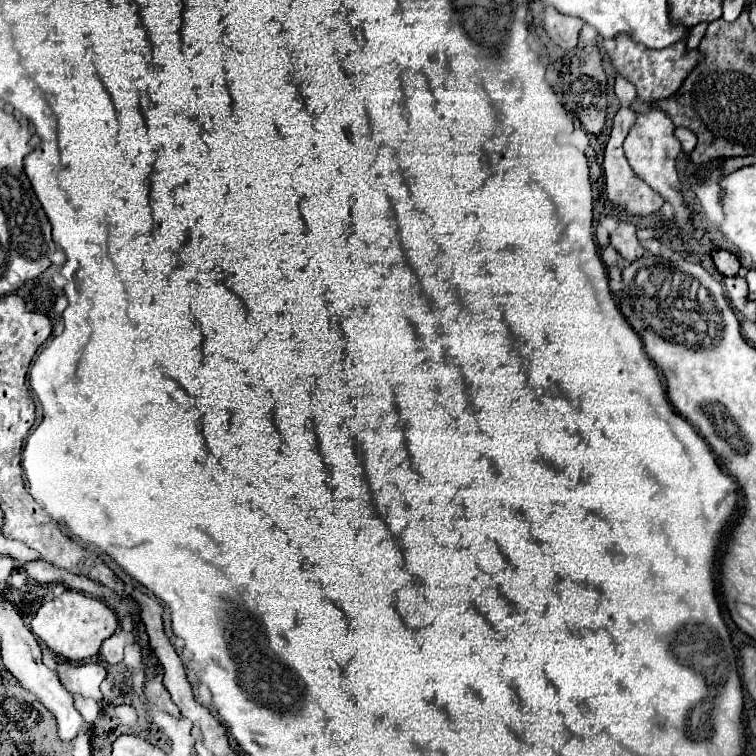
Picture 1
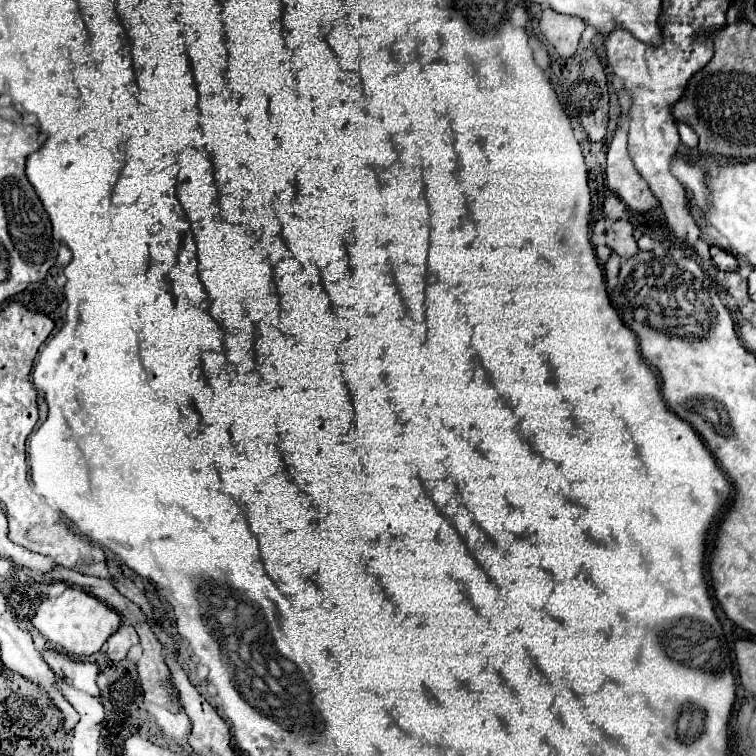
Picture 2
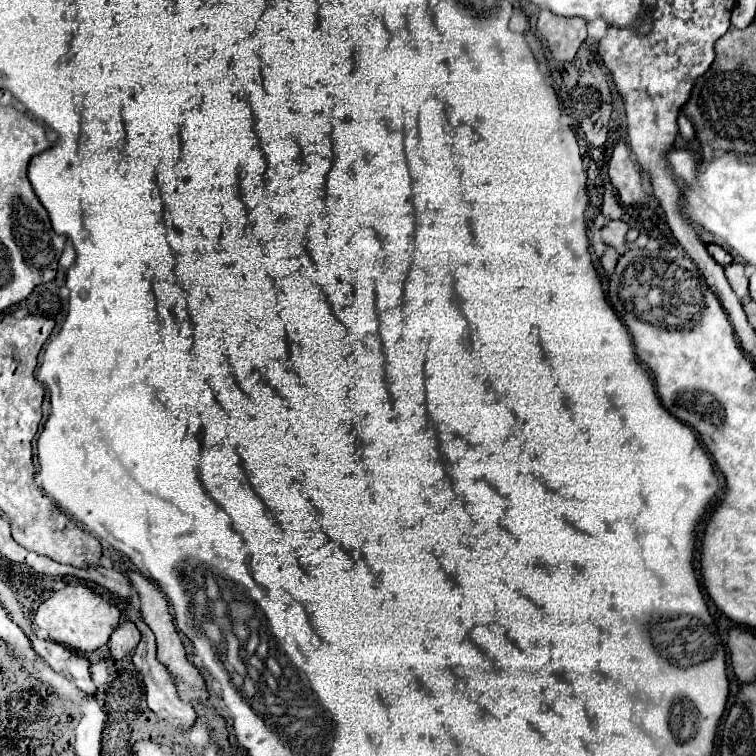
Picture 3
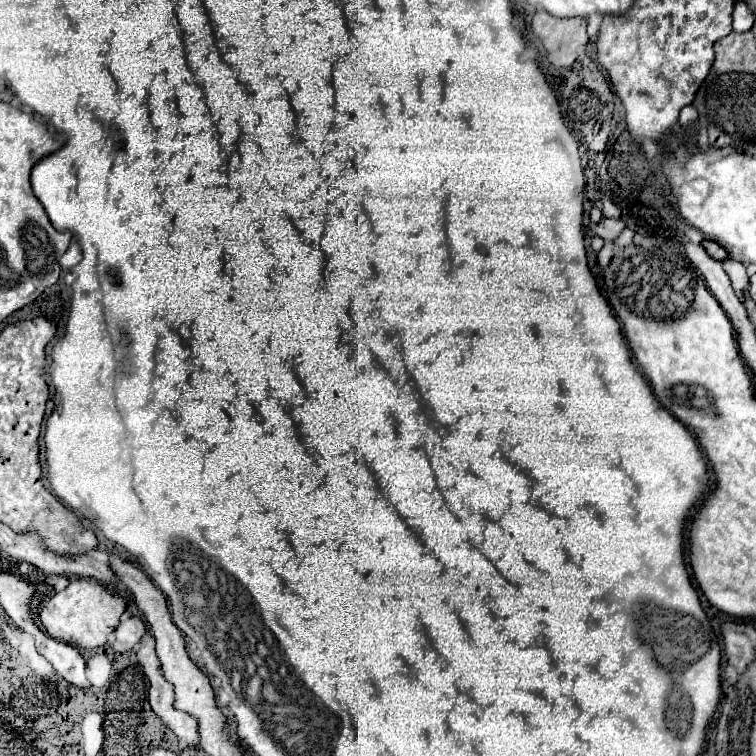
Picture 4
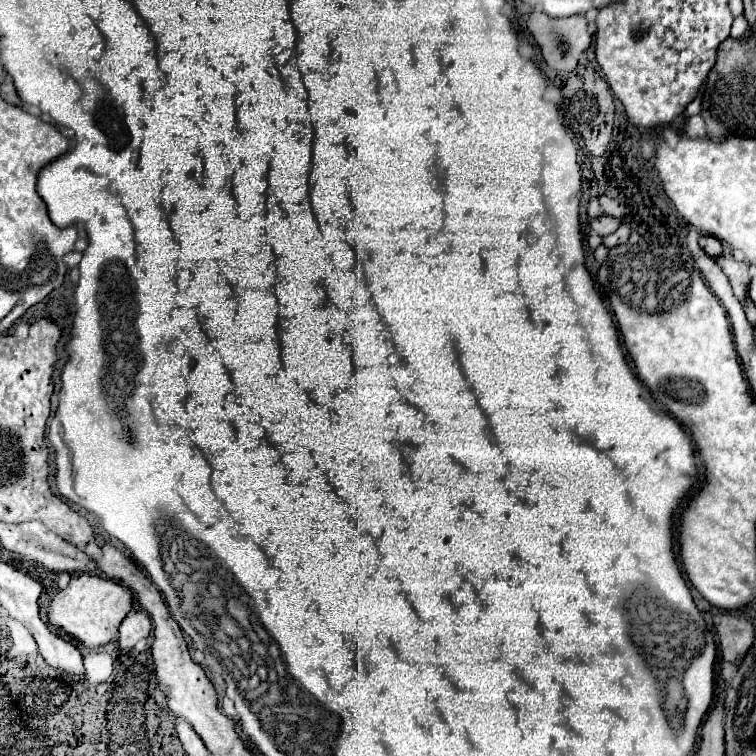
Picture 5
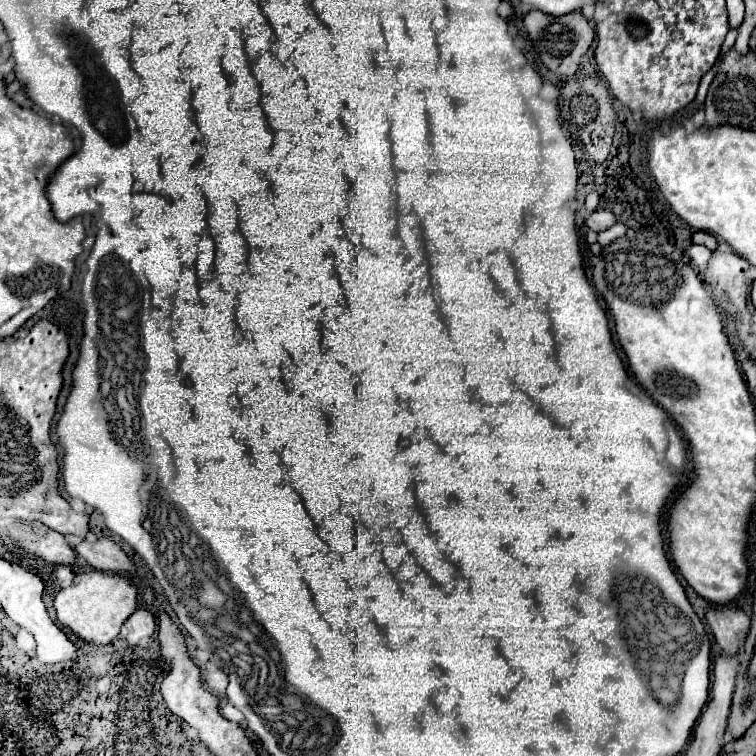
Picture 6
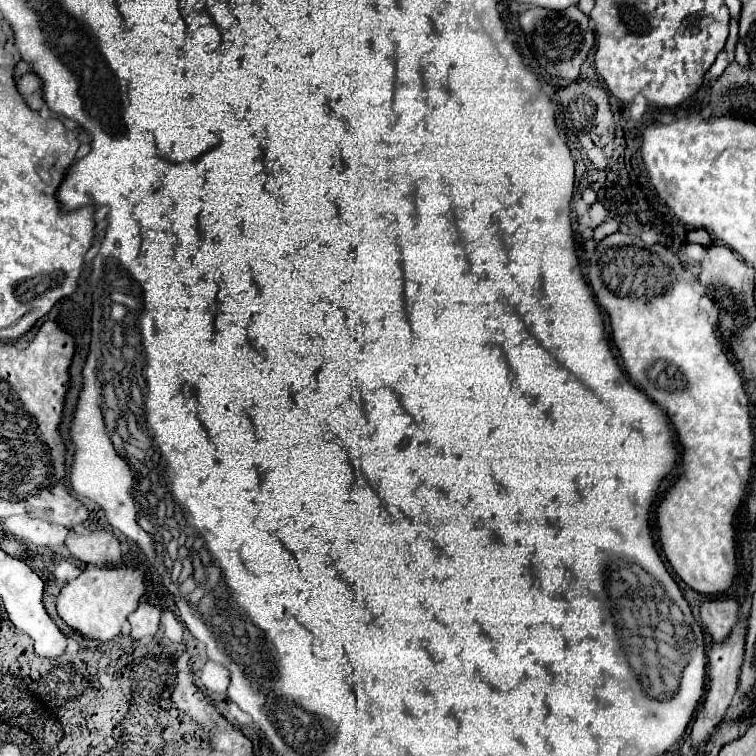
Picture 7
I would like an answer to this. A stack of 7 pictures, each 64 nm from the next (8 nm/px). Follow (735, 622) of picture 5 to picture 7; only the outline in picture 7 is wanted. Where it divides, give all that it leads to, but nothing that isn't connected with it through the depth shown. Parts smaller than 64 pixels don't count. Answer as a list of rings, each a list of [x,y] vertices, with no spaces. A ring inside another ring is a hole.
[[[722,594],[718,598],[702,602],[700,620],[704,622],[714,642],[720,642],[724,640],[724,636],[728,636],[732,624],[736,622],[736,612],[738,612],[738,602],[732,594]]]

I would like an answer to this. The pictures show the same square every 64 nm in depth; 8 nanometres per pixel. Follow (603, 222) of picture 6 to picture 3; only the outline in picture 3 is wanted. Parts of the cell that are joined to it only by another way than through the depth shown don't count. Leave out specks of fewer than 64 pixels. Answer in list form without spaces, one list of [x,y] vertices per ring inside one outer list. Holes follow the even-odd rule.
[[[610,220],[606,226],[600,228],[602,240],[608,246],[616,248],[618,254],[624,254],[630,248],[630,244],[626,242],[626,232],[628,232],[628,224],[624,220]]]

